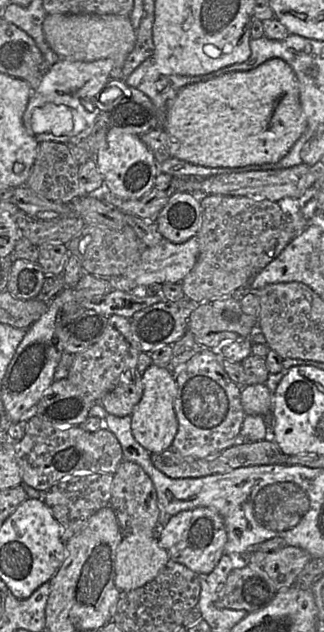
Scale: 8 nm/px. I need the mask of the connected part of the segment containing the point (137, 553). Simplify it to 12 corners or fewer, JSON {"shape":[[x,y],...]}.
{"shape":[[157,533],[123,536],[116,588],[144,586],[169,560]]}

